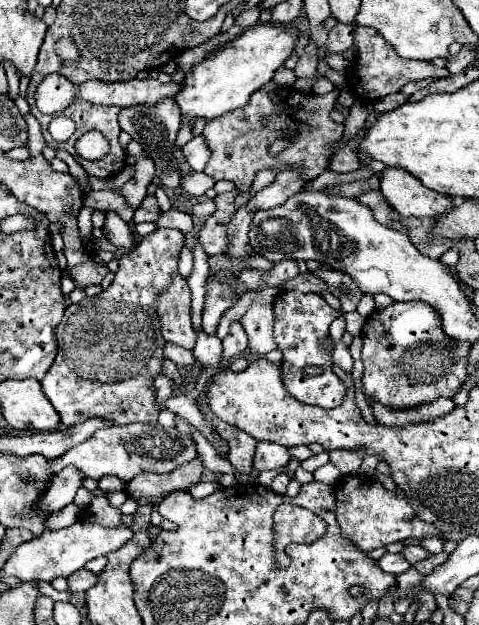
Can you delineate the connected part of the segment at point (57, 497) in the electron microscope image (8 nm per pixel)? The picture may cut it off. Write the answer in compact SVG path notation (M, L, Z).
M66 466L60 474L54 476L50 488L46 490L44 498L40 498L40 510L58 512L74 500L76 490L82 486L84 474L80 474L74 466Z

